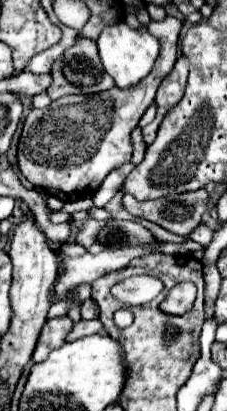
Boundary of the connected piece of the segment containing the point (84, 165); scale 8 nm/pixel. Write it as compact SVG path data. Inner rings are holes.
M167 17L163 21L151 21L147 29L159 39L161 55L157 57L153 71L139 85L131 89L113 87L97 95L67 95L53 101L47 109L33 109L27 115L17 147L19 169L27 181L41 185L47 193L63 201L75 201L91 197L111 169L131 161L129 135L153 103L159 83L171 73L177 61L181 21Z

